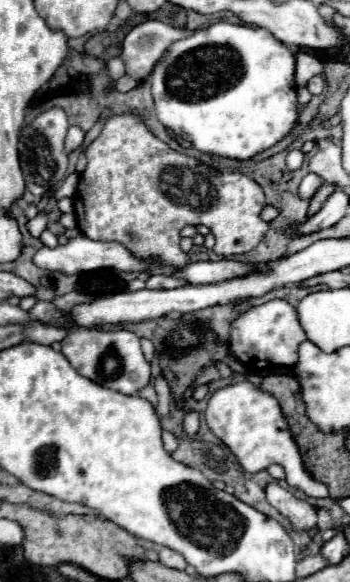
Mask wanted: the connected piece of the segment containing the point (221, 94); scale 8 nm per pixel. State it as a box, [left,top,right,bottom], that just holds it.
[152,21,298,161]

